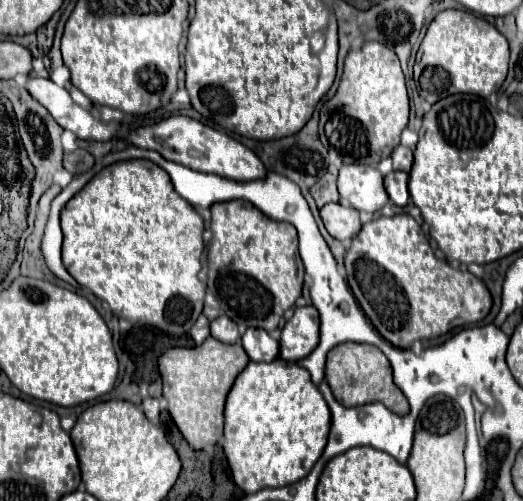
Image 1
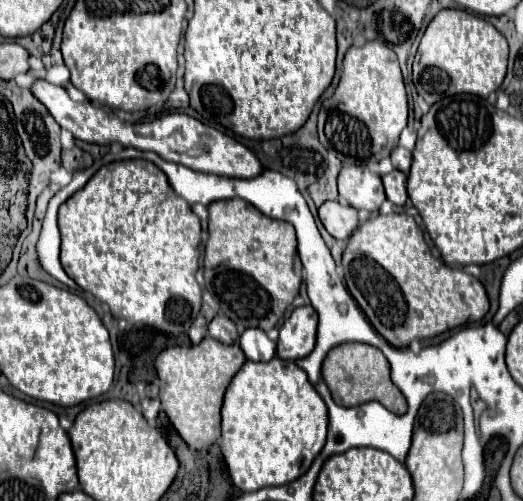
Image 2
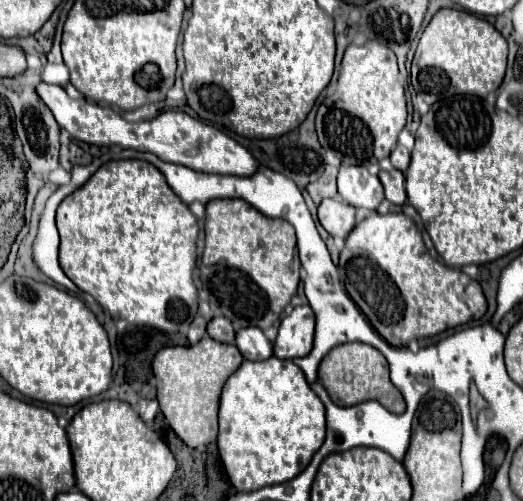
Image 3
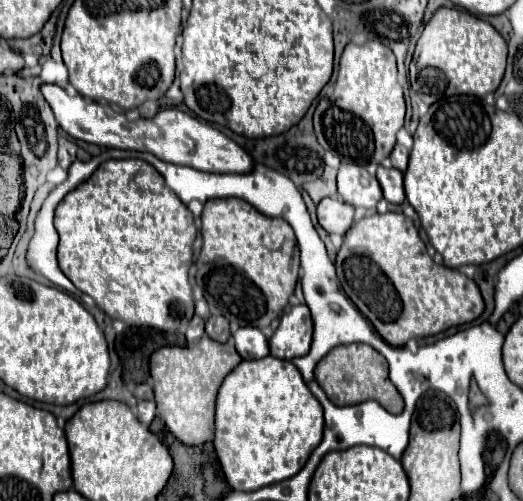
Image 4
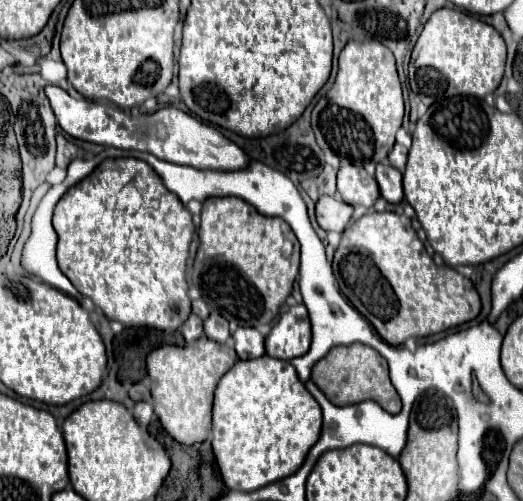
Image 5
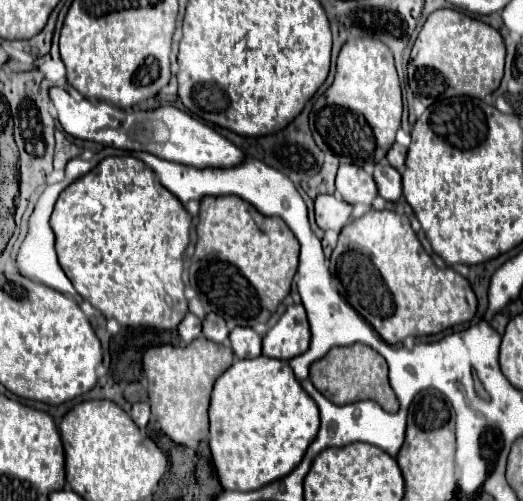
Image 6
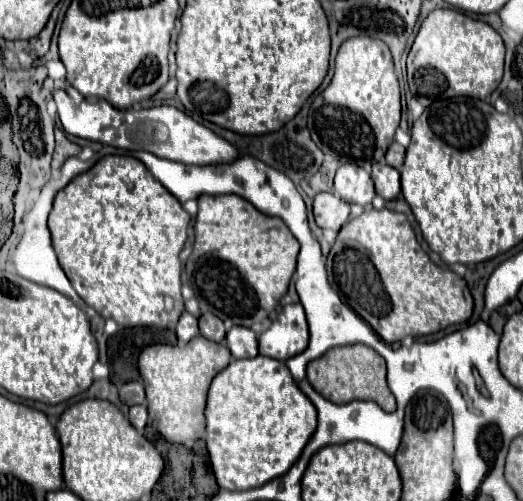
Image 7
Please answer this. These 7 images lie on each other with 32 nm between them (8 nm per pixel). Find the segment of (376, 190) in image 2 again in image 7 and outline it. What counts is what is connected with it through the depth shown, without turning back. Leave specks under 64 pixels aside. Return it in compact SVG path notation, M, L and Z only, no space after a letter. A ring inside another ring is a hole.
M342 164L338 168L336 178L334 178L334 192L342 200L350 204L354 202L360 206L368 206L372 198L376 196L370 174L356 164Z

